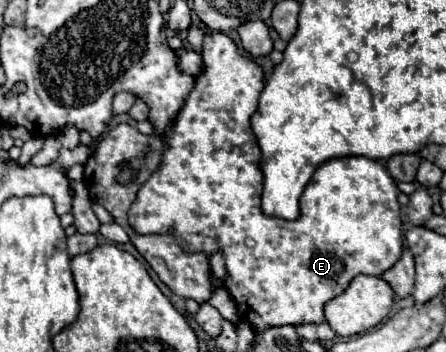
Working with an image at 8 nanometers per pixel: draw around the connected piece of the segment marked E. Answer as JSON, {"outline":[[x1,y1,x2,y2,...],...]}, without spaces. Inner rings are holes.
{"outline":[[208,32,204,36,204,48,202,48,202,56,204,56,204,72,196,78,194,90,190,92,184,108,180,110,178,118,174,120,174,124,170,126,170,130,166,132,166,152,164,152,164,160,162,166,156,174,152,174,152,178,140,188,136,204,132,204,130,212,128,212,128,220,130,226,136,226,138,234,164,234,164,232,176,232,182,248,186,248,186,252,200,252,204,250,208,256,210,252,214,252,214,248,222,248,224,256,226,256,226,268,228,268,228,280,226,280,226,290,228,294,236,300,236,304,240,306,240,314,244,318,246,314,246,322,250,326,256,328,268,328,268,326,282,326,282,324,304,324,304,322,322,322,324,320,324,304,328,300,332,300,334,296,338,296,346,284,358,276,358,274,372,274,372,276,380,276,382,272,386,272,388,268,392,268,400,254,402,254,402,206,398,202,398,188,392,180,392,176,386,172,386,168,382,164,378,164,376,160,364,158,364,156,346,156,346,158,334,158,328,160,326,164,322,164,316,174,312,176,310,184,306,186,302,198,300,198,300,218,298,220,280,220,280,218,272,218,266,216,260,210,260,194,262,194,262,170,260,170,260,148,244,148,242,144,252,140,254,134,250,130,250,116,254,114,254,108,258,104,260,92,264,88,264,76,262,76,262,68,252,60,252,58,244,58,234,40,228,38,226,34,220,32]]}

